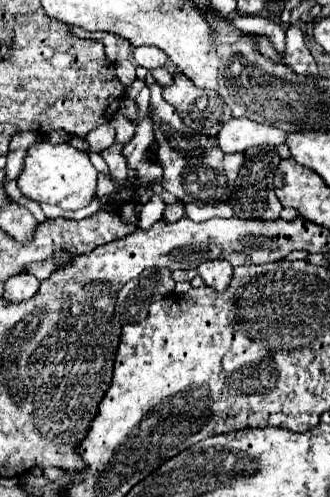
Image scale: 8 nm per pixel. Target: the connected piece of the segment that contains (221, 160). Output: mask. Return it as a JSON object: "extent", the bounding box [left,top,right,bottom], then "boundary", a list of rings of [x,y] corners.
{"extent":[149,83,245,207],"boundary":[[[153,83],[151,89],[151,101],[149,111],[153,117],[153,133],[157,143],[157,159],[163,165],[163,189],[179,197],[183,203],[195,203],[199,207],[205,205],[221,205],[231,195],[231,189],[235,185],[235,179],[239,175],[239,169],[245,161],[243,153],[223,153],[219,149],[219,143],[215,137],[201,135],[191,131],[183,125],[179,113],[167,105],[167,101],[161,97],[163,87]]]}

